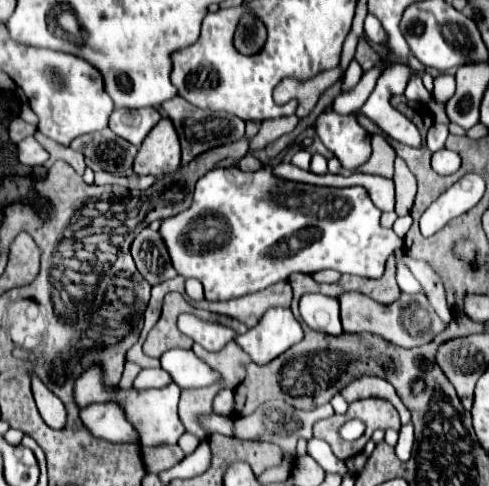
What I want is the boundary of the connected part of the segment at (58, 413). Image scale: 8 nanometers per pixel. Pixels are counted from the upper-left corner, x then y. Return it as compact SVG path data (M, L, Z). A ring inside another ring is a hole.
M31 373L31 385L33 385L33 395L35 395L35 403L37 409L43 417L43 421L53 427L53 429L61 429L65 425L65 407L61 405L59 397L53 395L39 378Z

